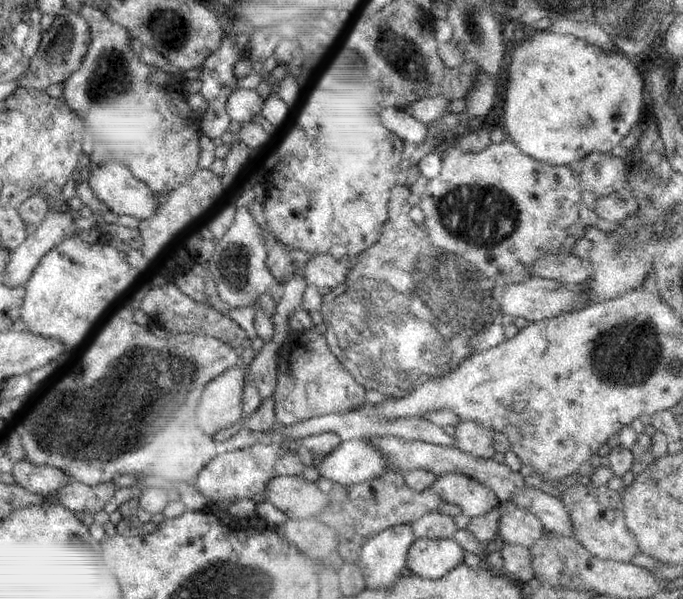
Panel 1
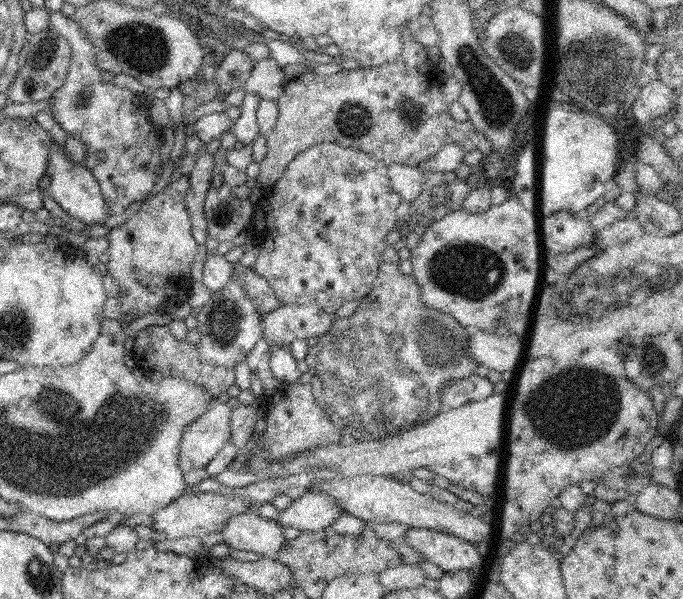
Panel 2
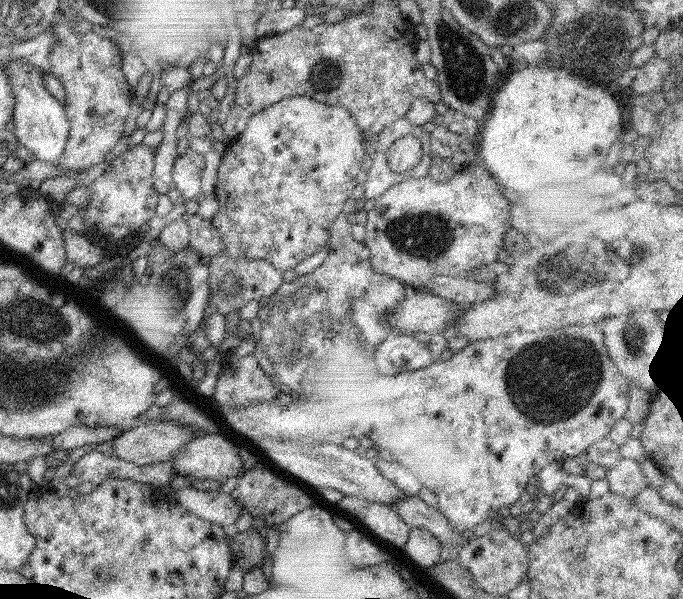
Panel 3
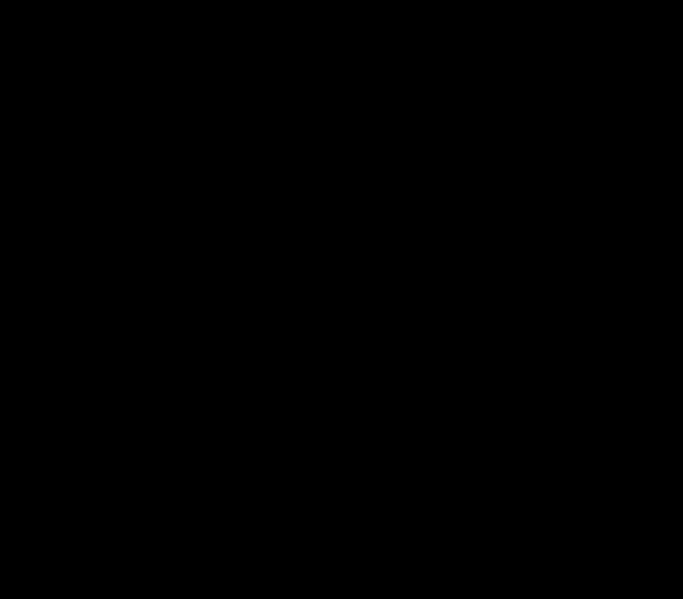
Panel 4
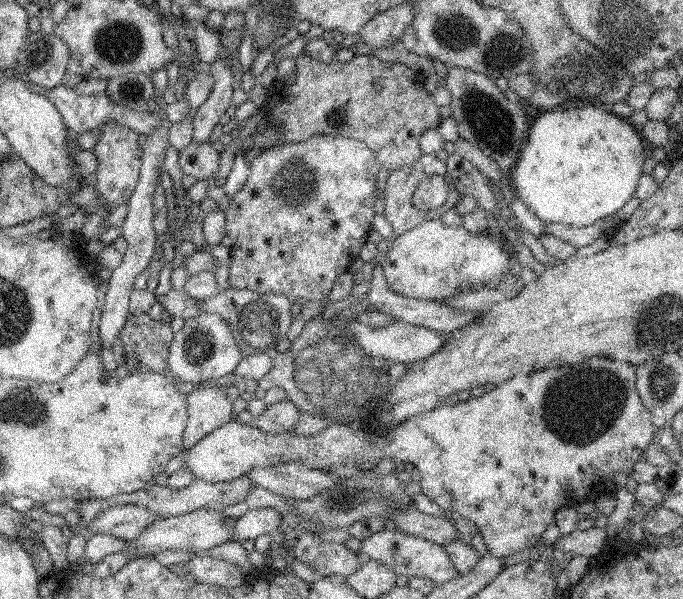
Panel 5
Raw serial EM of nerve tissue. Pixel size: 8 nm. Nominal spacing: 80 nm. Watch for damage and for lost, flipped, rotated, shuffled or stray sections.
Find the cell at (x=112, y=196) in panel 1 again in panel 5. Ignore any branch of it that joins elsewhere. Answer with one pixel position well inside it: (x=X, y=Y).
(x=32, y=124)

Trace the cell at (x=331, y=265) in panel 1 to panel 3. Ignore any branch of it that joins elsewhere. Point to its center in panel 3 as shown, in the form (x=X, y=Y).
(x=234, y=283)

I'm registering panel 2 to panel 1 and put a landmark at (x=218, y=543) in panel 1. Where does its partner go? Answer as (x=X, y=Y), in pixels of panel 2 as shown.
(x=185, y=581)

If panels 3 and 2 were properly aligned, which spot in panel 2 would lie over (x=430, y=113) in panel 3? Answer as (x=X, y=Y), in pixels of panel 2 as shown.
(x=464, y=153)

